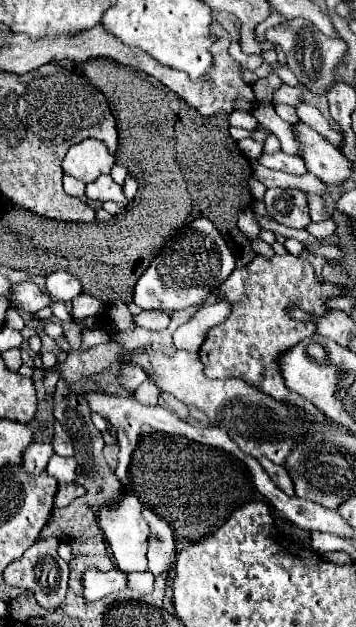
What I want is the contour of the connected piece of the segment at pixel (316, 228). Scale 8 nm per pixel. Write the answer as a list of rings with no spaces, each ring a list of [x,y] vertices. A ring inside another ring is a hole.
[[[326,219],[326,221],[322,221],[322,223],[310,223],[308,227],[306,227],[306,231],[310,233],[310,235],[314,235],[314,237],[330,237],[334,231],[336,231],[336,221],[332,221],[332,219]]]

